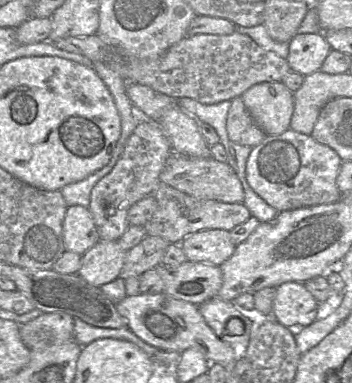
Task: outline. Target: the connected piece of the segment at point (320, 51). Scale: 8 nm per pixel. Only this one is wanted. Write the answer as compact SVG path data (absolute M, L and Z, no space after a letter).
M323 32L297 33L289 41L287 61L291 71L307 76L320 70L331 50Z

